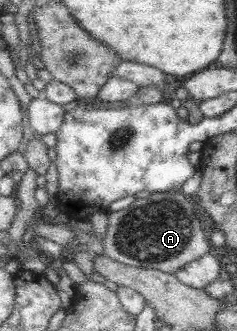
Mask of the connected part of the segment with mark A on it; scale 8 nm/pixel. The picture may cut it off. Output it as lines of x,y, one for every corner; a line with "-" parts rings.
176,191
152,193
145,198
135,199
132,206
108,213
107,231
100,240
104,246
104,254
128,266
176,273
212,250
213,246
210,246
206,232
202,228
202,220
196,216
198,207
199,204
194,204
194,200
188,200
184,193

